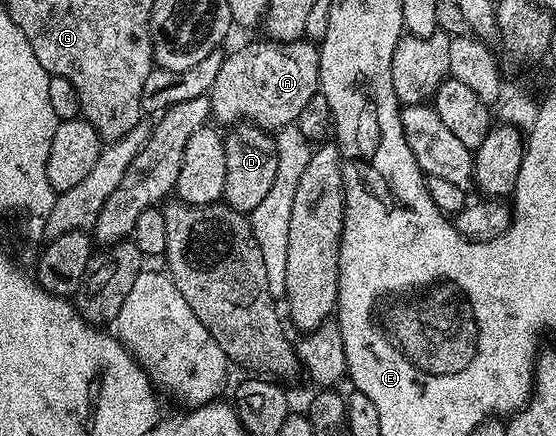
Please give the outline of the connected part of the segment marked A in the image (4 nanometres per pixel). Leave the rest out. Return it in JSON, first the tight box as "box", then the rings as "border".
{"box":[208,37,321,133],"border":[[[304,37],[290,43],[264,42],[249,43],[238,51],[230,50],[223,65],[219,65],[219,74],[208,93],[209,110],[218,124],[248,121],[276,133],[282,127],[296,124],[307,101],[318,94],[321,70],[316,42]]]}

